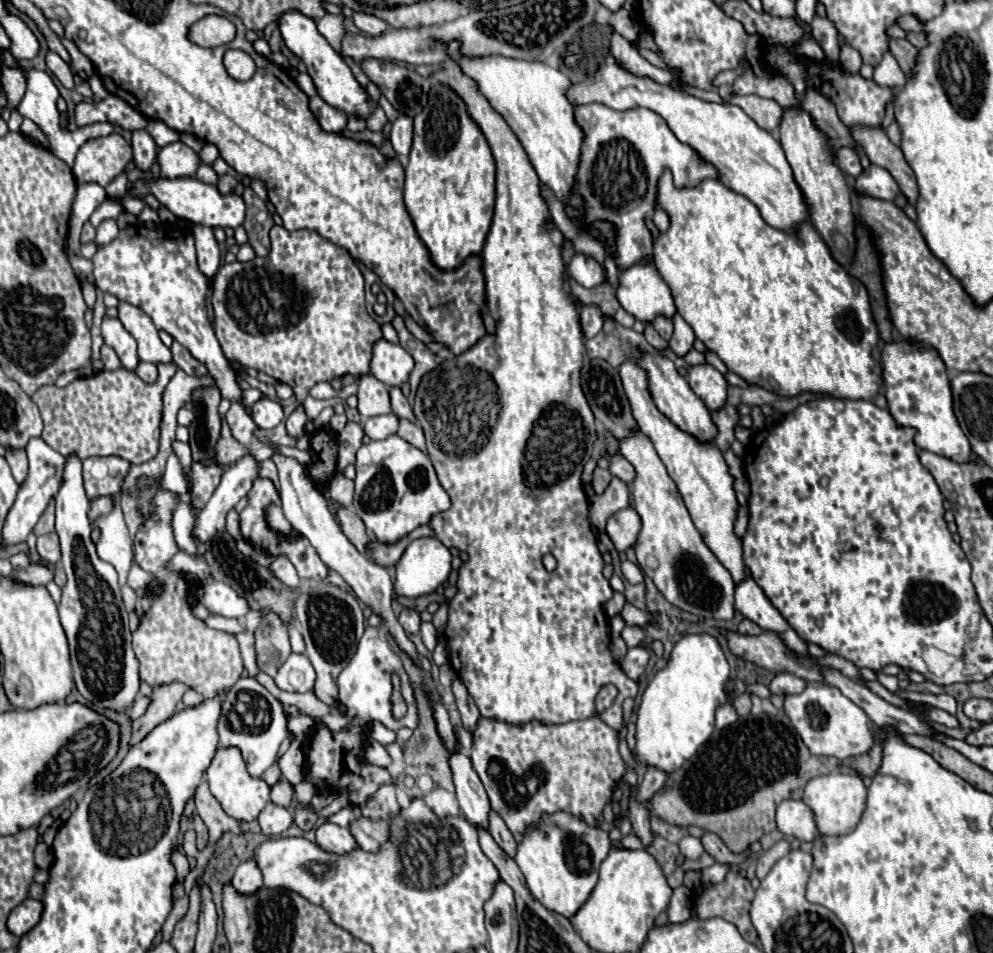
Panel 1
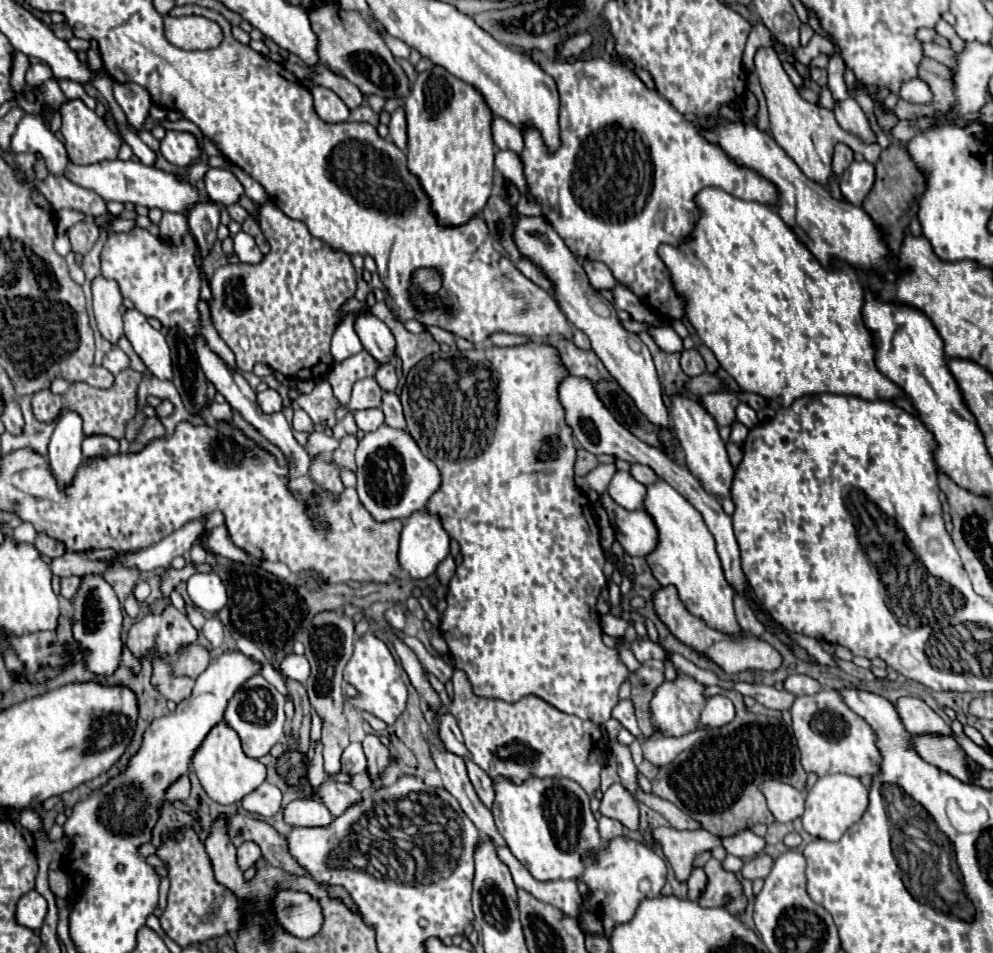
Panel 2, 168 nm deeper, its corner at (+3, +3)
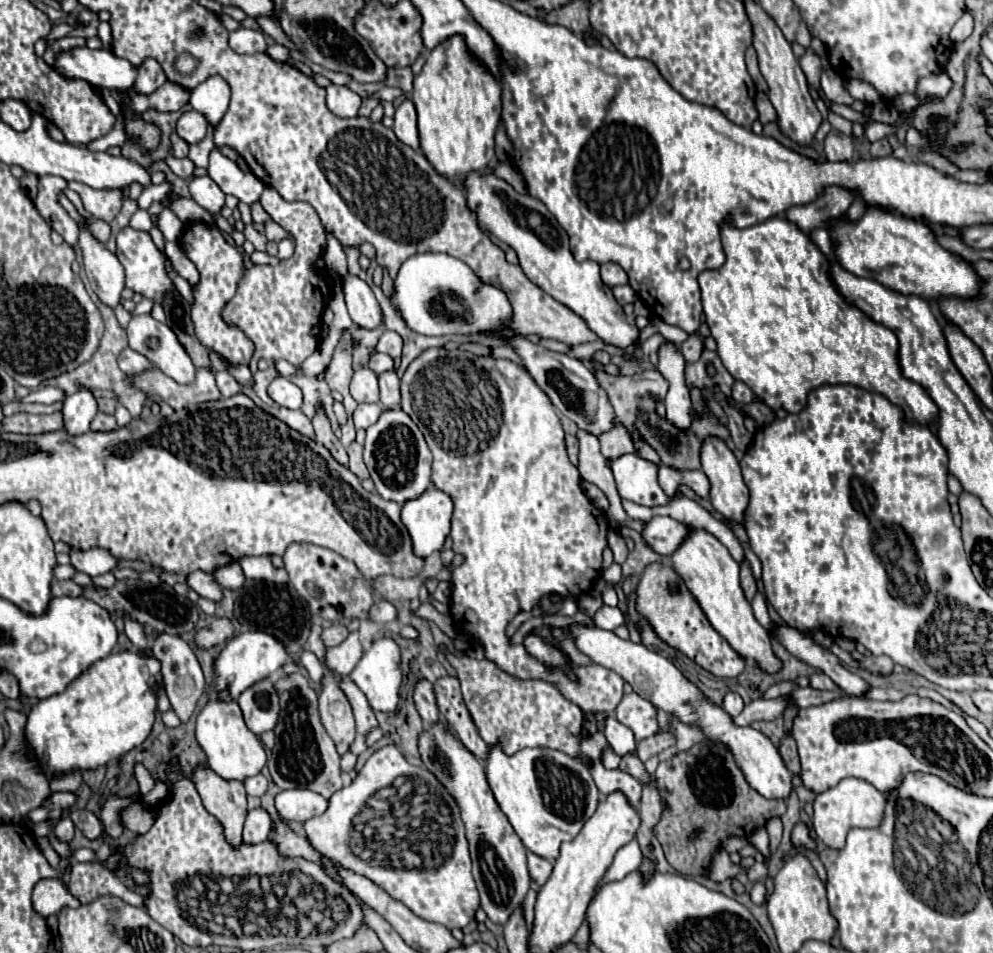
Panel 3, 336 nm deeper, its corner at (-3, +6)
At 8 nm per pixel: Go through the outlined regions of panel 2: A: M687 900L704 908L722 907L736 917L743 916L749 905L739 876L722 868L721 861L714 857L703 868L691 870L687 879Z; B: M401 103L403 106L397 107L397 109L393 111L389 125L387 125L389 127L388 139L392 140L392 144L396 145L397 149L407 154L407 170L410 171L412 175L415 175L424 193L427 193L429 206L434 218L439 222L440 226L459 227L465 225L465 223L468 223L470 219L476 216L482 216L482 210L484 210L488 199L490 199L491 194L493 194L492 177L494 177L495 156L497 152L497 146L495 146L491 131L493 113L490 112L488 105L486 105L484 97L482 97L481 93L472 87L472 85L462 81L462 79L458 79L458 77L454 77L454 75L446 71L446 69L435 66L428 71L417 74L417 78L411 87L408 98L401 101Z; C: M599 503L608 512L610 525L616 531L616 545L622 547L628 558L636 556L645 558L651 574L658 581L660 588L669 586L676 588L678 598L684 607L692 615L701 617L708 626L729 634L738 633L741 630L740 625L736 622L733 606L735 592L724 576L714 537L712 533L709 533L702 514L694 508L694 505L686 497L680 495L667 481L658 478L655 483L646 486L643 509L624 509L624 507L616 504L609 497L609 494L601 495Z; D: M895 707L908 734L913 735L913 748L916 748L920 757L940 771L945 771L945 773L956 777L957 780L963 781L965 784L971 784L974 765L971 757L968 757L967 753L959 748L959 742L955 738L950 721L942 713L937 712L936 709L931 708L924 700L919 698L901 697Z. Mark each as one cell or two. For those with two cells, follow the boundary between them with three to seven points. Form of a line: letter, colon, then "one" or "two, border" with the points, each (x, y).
A: two, border (703, 867), (706, 885), (697, 901)
B: two, border (403, 106), (406, 120), (407, 153)
C: two, border (642, 510), (651, 518), (657, 532), (656, 544), (645, 558)
D: two, border (913, 736), (934, 734), (954, 738)

